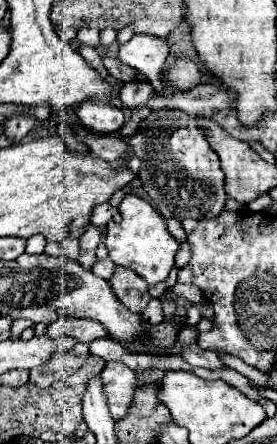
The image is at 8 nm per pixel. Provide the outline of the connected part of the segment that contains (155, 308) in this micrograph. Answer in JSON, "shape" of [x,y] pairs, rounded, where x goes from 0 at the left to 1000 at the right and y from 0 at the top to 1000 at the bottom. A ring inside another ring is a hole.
{"shape":[[[545,673],[545,678],[538,678],[538,687],[516,696],[509,714],[516,714],[531,727],[545,727],[545,732],[581,727],[581,723],[588,723],[588,705],[581,705],[581,678],[574,678],[574,673]]]}

